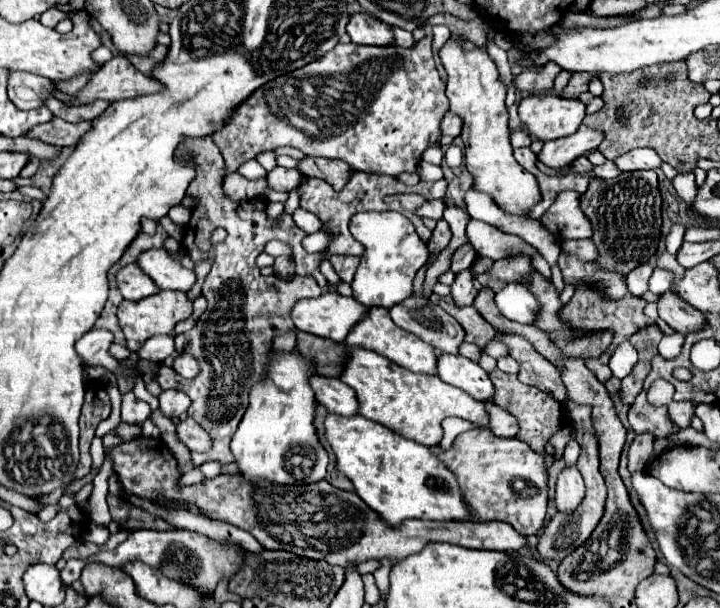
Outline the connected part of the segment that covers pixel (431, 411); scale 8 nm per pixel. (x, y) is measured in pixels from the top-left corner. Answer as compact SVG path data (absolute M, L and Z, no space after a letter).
M348 348L346 362L340 374L340 380L354 388L358 398L358 414L368 420L380 422L390 430L396 430L404 438L416 440L424 446L434 446L442 440L442 420L446 416L460 416L470 422L478 422L488 428L488 414L484 404L470 398L460 388L454 388L440 380L436 374L416 374L394 362L388 362L378 352L368 348Z

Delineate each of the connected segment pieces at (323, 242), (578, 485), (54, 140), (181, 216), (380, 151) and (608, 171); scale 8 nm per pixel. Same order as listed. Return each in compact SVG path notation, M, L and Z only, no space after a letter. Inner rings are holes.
M316 232L316 234L308 234L306 240L302 240L302 246L306 252L314 254L314 252L324 252L330 244L330 234L328 232Z
M564 468L556 482L556 508L558 512L572 514L584 498L584 480L578 468Z
M52 118L50 122L46 122L42 126L34 126L34 130L30 130L28 134L32 138L38 138L38 140L50 142L50 144L58 144L58 146L78 146L82 136L90 128L92 128L92 120L72 124L62 118Z
M181 204L172 207L168 212L168 217L170 217L170 220L172 220L174 224L178 224L178 226L187 226L190 222L191 216L191 210L185 208Z
M422 38L410 48L402 46L360 46L360 44L336 44L322 58L306 64L300 70L278 76L254 90L234 114L212 134L214 144L224 158L226 174L234 172L242 162L254 158L258 152L268 152L280 146L294 146L304 154L338 158L354 170L366 174L400 176L404 172L416 172L420 156L426 148L440 144L440 118L448 110L448 98L444 94L446 84L434 62L432 40ZM292 118L304 118L308 128L300 130L292 126Z
M606 160L602 166L594 166L594 176L598 176L598 178L608 180L608 178L616 178L618 174L620 174L620 170L612 160Z

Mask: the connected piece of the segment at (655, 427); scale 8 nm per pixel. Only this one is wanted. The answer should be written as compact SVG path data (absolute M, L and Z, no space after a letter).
M648 376L644 380L642 392L636 396L634 404L630 406L630 412L628 412L630 426L636 434L650 432L650 434L654 434L654 438L666 438L668 434L676 432L678 428L668 418L668 408L666 406L656 408L646 400L646 390L648 390Z

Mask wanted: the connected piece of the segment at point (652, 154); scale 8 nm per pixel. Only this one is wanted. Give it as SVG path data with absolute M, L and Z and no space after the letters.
M634 148L634 150L626 152L626 154L622 154L614 162L624 172L630 172L630 170L650 170L650 168L654 170L654 168L658 168L662 164L660 156L652 148Z

